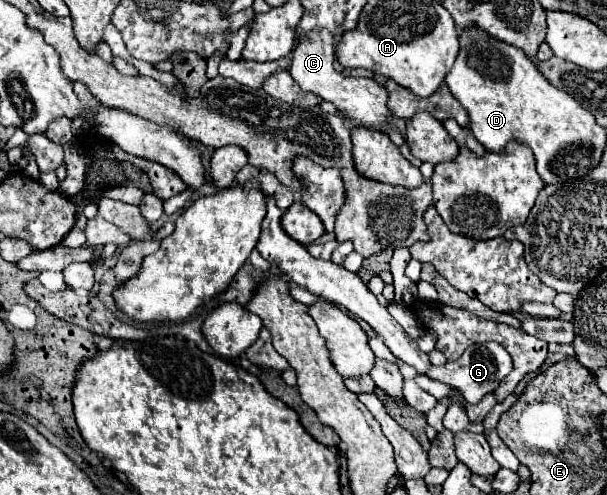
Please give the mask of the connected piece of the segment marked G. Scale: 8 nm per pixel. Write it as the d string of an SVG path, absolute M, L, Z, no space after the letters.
M486 342L486 344L474 344L470 346L458 360L446 362L444 366L430 366L426 370L426 376L432 380L438 380L442 384L448 384L450 388L456 388L462 392L464 400L470 404L476 404L484 394L490 394L498 388L500 380L508 376L512 370L512 358L510 354L496 342Z

